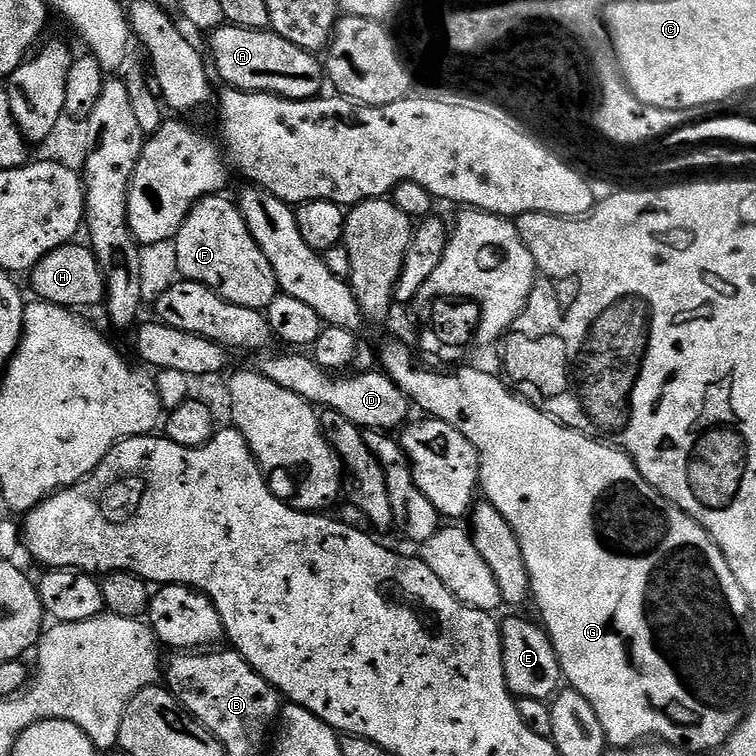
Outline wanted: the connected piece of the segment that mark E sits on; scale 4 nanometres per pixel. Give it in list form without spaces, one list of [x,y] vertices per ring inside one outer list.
[[[512,614],[508,621],[500,624],[502,662],[508,690],[516,698],[547,701],[555,697],[562,684],[562,673],[556,651],[547,632],[535,619],[523,620],[516,615],[520,614]]]

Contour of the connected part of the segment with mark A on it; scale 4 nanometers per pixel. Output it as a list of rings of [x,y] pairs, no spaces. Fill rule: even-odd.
[[[225,26],[211,33],[214,72],[229,88],[243,92],[265,92],[284,100],[314,100],[326,88],[326,68],[313,53],[286,42],[278,33],[258,28]]]

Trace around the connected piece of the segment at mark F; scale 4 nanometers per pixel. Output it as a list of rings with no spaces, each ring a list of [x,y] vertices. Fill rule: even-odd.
[[[224,194],[208,196],[188,211],[188,217],[182,222],[175,238],[179,275],[183,279],[205,284],[231,304],[266,310],[278,295],[276,275],[270,262],[266,262],[266,254],[258,250],[258,242],[254,242],[239,207],[233,201],[231,204],[226,197]]]

